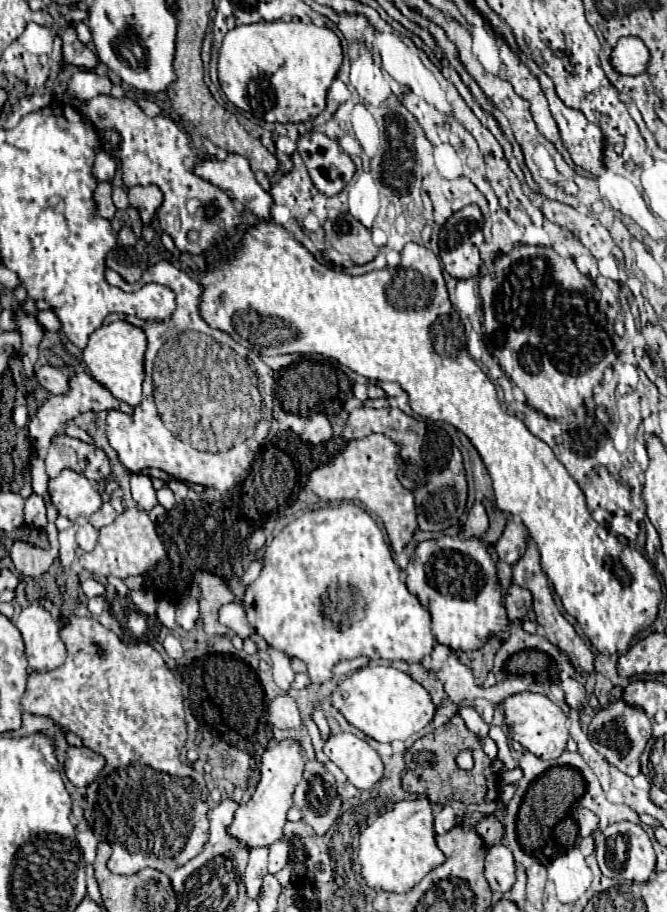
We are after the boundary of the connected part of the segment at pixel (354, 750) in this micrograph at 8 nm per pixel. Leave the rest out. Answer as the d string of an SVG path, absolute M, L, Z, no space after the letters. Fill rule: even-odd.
M336 733L324 743L322 749L332 763L336 763L358 789L372 789L382 777L384 765L378 753L360 737L352 733Z

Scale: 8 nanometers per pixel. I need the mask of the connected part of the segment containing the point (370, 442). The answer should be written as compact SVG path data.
M372 433L364 439L352 439L332 463L314 469L308 481L310 489L324 501L354 501L376 513L386 527L394 553L400 553L412 541L412 535L418 529L412 491L402 487L396 475L398 451L400 445L380 433Z

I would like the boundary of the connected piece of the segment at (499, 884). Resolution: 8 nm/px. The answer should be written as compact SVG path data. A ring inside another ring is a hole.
M492 845L486 853L486 869L484 869L490 889L498 893L510 891L516 881L514 873L516 873L516 865L512 859L512 851L504 845Z

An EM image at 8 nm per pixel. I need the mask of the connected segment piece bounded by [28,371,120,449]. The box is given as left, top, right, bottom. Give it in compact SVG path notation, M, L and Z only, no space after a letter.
M86 371L74 375L70 379L70 393L66 395L60 395L60 397L50 397L36 413L36 417L30 421L28 429L30 429L30 439L34 443L36 449L46 449L52 441L52 437L56 433L60 433L60 421L68 421L72 417L78 417L80 413L84 411L110 411L110 409L120 409L120 401L102 385L102 383L96 383L96 379L92 379L92 375L88 375Z

